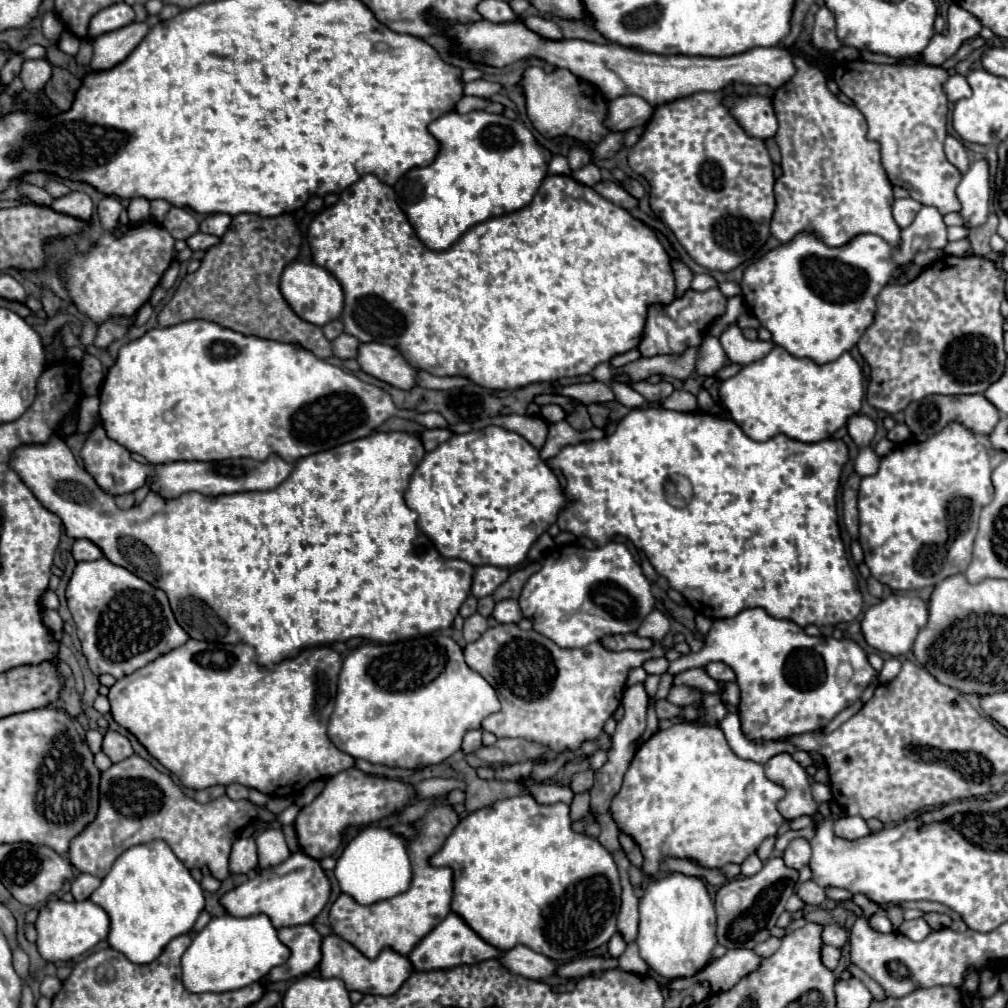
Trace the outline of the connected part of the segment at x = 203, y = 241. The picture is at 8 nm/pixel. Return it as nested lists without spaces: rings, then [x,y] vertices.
[[[196,232],[196,234],[192,234],[192,236],[186,240],[186,244],[188,244],[190,250],[208,250],[210,246],[218,244],[218,240],[220,240],[220,238],[216,238],[216,236]]]

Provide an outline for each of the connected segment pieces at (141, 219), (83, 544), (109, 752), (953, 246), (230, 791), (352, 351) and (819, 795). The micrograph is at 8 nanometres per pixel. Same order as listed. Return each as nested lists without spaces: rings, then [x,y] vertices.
[[[134,198],[128,206],[128,218],[130,218],[130,224],[132,226],[142,226],[150,220],[150,212],[148,212],[150,204],[148,200],[142,200],[142,198]]]
[[[76,540],[72,544],[72,556],[74,556],[76,562],[82,562],[82,560],[98,560],[98,558],[102,558],[102,552],[90,540]]]
[[[108,730],[104,740],[102,740],[102,752],[112,760],[112,762],[120,762],[128,756],[132,756],[132,746],[128,742],[126,736]]]
[[[962,238],[962,240],[956,240],[956,242],[950,242],[946,248],[944,248],[946,254],[954,254],[954,256],[972,256],[972,244],[970,244],[970,238]]]
[[[230,784],[226,788],[226,796],[232,800],[246,800],[248,798],[248,788],[242,784]]]
[[[340,334],[336,340],[332,340],[332,348],[334,348],[334,354],[338,358],[350,360],[350,358],[358,358],[360,342],[350,334]]]
[[[814,782],[814,784],[812,784],[812,796],[814,796],[814,800],[818,800],[818,804],[832,800],[830,788],[828,788],[826,784],[818,784],[818,782]]]

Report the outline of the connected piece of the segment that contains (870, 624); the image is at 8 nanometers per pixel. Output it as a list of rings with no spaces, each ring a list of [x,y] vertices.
[[[892,594],[866,610],[864,620],[862,620],[862,636],[878,652],[886,652],[890,656],[900,656],[912,648],[914,636],[918,634],[918,630],[922,626],[926,626],[926,616],[928,616],[928,608],[926,608],[924,600],[920,600],[916,596]]]

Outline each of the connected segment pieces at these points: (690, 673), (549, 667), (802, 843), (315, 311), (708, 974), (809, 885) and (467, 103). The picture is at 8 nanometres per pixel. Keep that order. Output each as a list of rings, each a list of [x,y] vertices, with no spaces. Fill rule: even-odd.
[[[692,668],[692,670],[684,670],[680,674],[674,676],[674,684],[686,684],[686,686],[694,686],[702,692],[718,692],[718,682],[714,682],[702,668]]]
[[[498,624],[496,628],[488,628],[476,642],[466,644],[464,648],[466,664],[486,678],[486,682],[496,690],[502,704],[500,712],[494,712],[482,720],[482,730],[492,732],[496,738],[534,740],[548,746],[556,754],[566,748],[574,750],[584,740],[594,740],[602,734],[604,722],[622,702],[628,672],[636,666],[642,666],[642,662],[652,656],[664,656],[664,650],[654,646],[648,652],[610,652],[600,642],[592,642],[584,648],[564,650],[536,630],[520,630],[516,624]]]
[[[798,838],[798,840],[792,840],[790,846],[786,848],[786,852],[784,852],[784,862],[786,862],[788,868],[802,870],[804,866],[808,866],[810,856],[812,856],[812,852],[810,852],[810,844],[808,844],[806,840]]]
[[[292,262],[286,266],[282,280],[280,280],[280,290],[286,302],[292,306],[292,310],[304,320],[314,326],[324,326],[330,320],[338,320],[344,308],[344,292],[340,282],[324,268],[316,264],[306,264],[306,262]]]
[[[736,948],[736,950],[728,950],[722,958],[714,960],[712,964],[702,968],[696,976],[692,976],[692,978],[674,978],[662,988],[686,990],[686,988],[690,988],[698,982],[708,982],[714,994],[728,992],[730,988],[734,988],[738,984],[738,980],[742,980],[744,976],[756,972],[760,966],[762,966],[762,958],[754,950]]]
[[[812,880],[804,882],[800,888],[798,888],[798,896],[806,902],[806,904],[812,904],[812,906],[820,906],[824,900],[826,900],[826,892],[814,884]]]
[[[464,96],[454,108],[454,111],[461,114],[466,114],[472,110],[486,110],[487,112],[502,114],[504,107],[500,103],[492,102],[489,99],[475,96]]]

